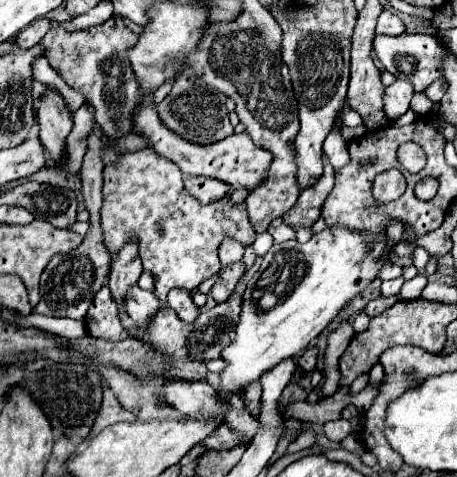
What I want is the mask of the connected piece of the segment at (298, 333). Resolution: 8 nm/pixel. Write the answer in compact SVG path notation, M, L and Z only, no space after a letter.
M341 225L325 227L305 245L299 241L273 245L247 283L235 341L221 355L229 363L221 373L221 401L227 393L257 381L283 359L301 353L357 293L379 279L383 265L389 263L391 247L385 231L351 231Z

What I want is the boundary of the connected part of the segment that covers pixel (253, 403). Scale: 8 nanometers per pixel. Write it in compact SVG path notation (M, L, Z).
M257 381L257 383L253 383L253 385L249 385L247 389L245 389L245 393L247 393L247 401L249 401L249 407L247 407L247 411L251 411L255 417L259 415L259 397L261 397L261 383Z

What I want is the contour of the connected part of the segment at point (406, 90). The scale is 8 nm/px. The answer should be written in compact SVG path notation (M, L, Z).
M395 81L393 85L387 87L385 91L385 113L391 121L399 119L401 115L405 115L405 111L409 109L409 101L413 97L413 85L409 81Z

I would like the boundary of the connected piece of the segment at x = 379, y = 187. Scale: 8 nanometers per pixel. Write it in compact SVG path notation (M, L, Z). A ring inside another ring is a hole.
M390 169L377 175L372 186L373 197L379 203L387 203L396 200L403 195L405 190L406 180L397 169Z

